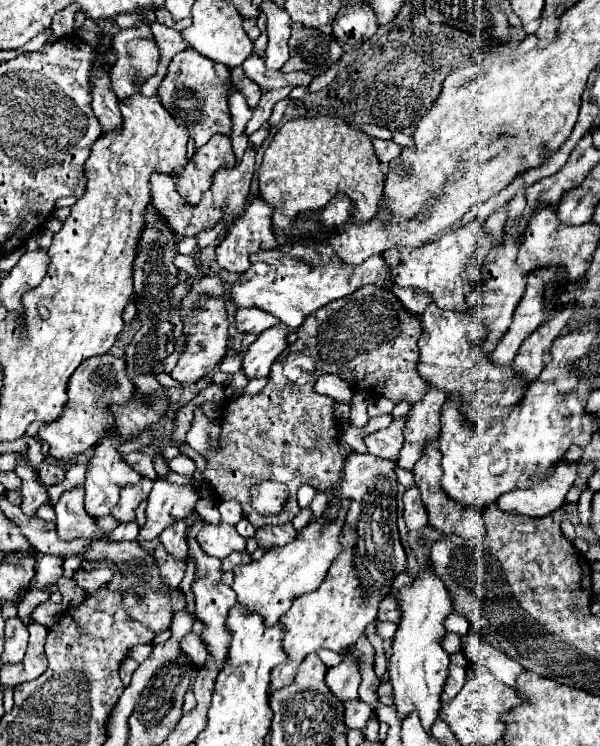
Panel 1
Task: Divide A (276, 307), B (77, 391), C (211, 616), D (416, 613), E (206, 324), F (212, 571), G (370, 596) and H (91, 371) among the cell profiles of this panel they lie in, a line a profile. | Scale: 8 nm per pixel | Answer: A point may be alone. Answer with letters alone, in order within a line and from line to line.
A
B H
C F
D
E
G

